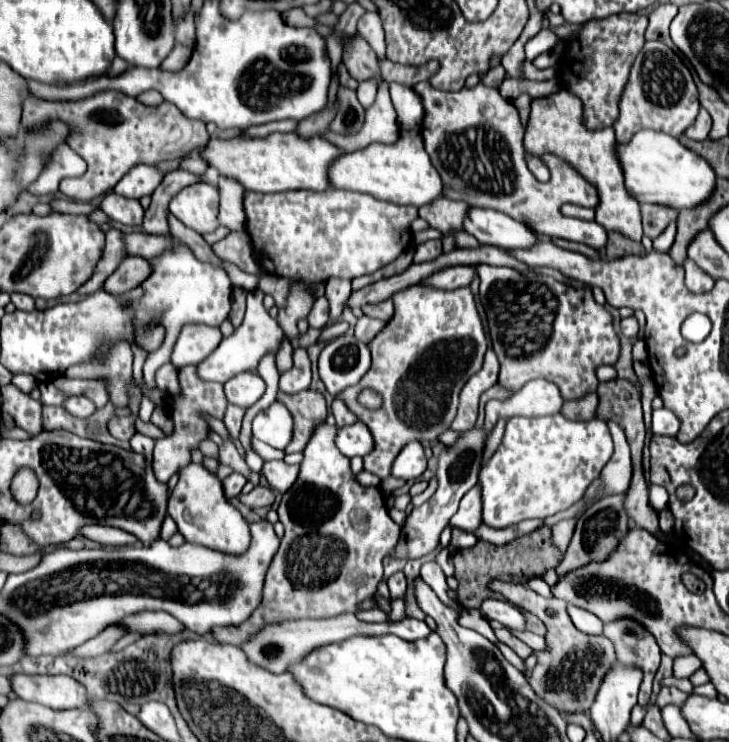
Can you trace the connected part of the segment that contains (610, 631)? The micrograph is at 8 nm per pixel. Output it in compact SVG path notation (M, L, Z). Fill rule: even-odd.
M630 619L606 623L604 635L614 641L620 663L634 665L644 673L640 695L638 695L638 705L646 707L650 701L650 693L652 693L652 679L660 665L658 643L654 643L654 637L650 637L650 633L642 629L642 625Z

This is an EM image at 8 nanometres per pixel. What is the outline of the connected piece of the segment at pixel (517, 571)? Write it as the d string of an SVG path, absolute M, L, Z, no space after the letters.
M543 525L527 535L516 538L508 545L492 545L488 541L478 541L472 548L454 551L452 563L454 563L454 577L458 579L456 599L458 599L460 607L462 609L480 609L484 600L494 598L494 595L499 598L499 593L488 588L490 579L494 579L494 577L526 583L526 579L538 577L546 569L556 569L562 555L552 545L551 536L551 527Z

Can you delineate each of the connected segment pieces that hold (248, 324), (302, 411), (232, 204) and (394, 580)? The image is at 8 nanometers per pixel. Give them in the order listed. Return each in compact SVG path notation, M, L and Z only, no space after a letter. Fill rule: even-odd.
M252 291L248 293L248 309L246 309L246 317L242 321L240 327L234 329L234 333L230 337L224 337L222 343L210 353L210 357L206 357L206 361L202 361L198 365L198 375L206 381L218 381L218 383L226 383L228 379L232 379L234 375L242 373L242 371L252 371L258 367L260 359L266 353L278 353L282 341L286 339L282 327L278 325L276 319L272 319L268 315L268 311L262 305L262 293Z
M278 391L277 399L284 401L294 417L294 441L286 447L286 453L304 451L306 443L314 435L314 429L326 421L326 399L320 391L288 395Z
M220 177L220 223L232 231L244 229L244 187L234 179Z
M402 571L394 573L392 577L388 577L388 589L390 589L390 597L392 599L406 599L406 589L408 589L408 581L404 577Z

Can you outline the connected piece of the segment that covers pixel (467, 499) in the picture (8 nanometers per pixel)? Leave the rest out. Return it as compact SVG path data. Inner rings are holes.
M478 483L462 497L460 509L454 513L449 524L468 532L474 532L482 525L482 495Z

